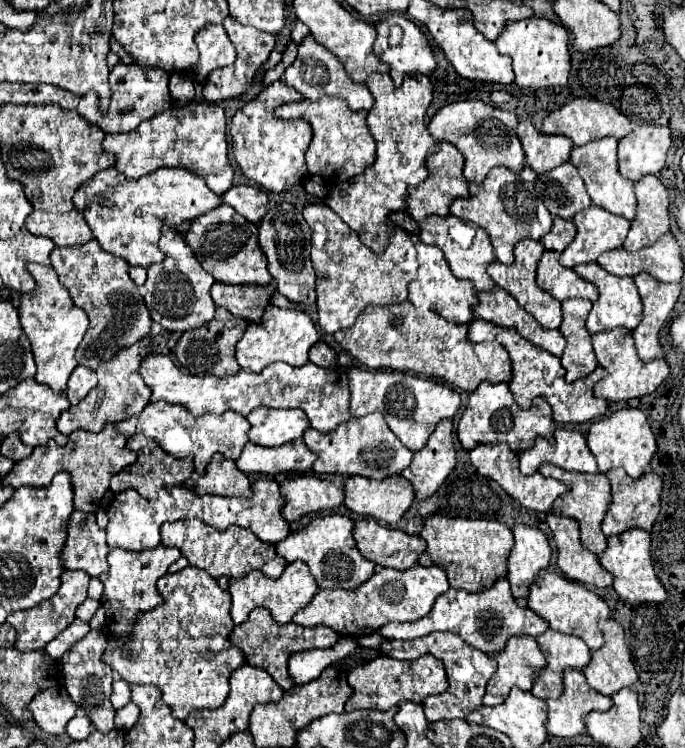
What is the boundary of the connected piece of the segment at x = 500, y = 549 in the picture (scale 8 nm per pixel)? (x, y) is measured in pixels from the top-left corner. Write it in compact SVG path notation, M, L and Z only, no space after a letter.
M440 513L428 515L420 535L426 539L426 551L420 555L420 565L438 565L446 571L450 587L466 591L484 591L496 579L506 577L506 559L514 545L508 525L492 519L460 519Z

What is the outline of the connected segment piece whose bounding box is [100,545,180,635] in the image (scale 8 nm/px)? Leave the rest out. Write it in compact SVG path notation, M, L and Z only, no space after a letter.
M156 547L140 553L128 553L124 549L112 549L108 553L110 569L100 575L104 583L104 595L100 599L102 607L106 609L106 625L114 635L128 635L134 623L134 617L140 611L148 611L162 603L162 597L156 589L156 581L168 573L168 567L180 557L178 549L170 547Z

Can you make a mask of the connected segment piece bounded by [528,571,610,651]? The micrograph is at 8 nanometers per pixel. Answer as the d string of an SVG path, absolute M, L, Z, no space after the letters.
M540 571L534 579L534 583L530 585L528 607L534 613L538 613L542 619L546 619L550 623L550 629L580 637L592 651L602 647L602 633L598 629L598 619L610 617L610 609L596 593L586 589L584 585L570 581L558 573Z

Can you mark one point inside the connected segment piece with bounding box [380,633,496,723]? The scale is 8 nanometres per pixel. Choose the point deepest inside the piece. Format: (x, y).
(468, 670)

